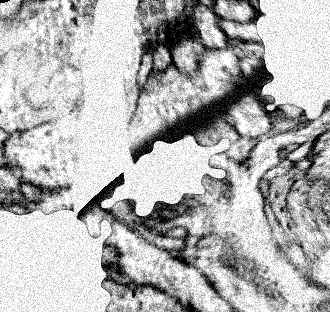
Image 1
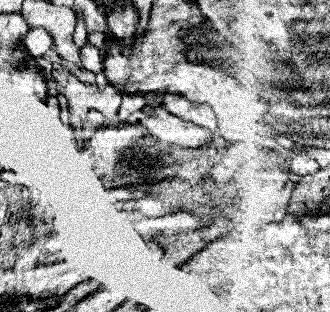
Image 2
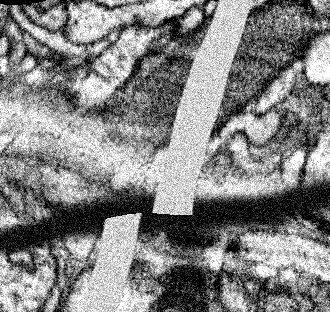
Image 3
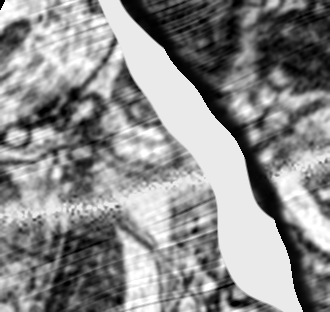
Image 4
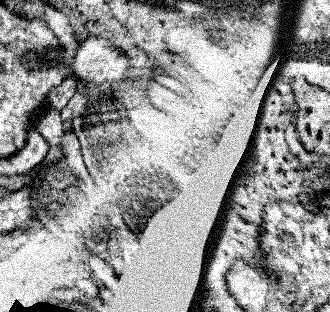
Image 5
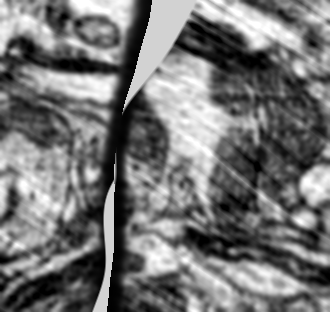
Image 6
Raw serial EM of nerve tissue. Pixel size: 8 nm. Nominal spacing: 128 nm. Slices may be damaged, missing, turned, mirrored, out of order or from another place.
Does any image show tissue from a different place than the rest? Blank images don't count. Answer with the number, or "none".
none

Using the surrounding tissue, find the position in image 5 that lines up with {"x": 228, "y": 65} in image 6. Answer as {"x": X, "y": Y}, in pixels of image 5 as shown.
{"x": 136, "y": 222}

